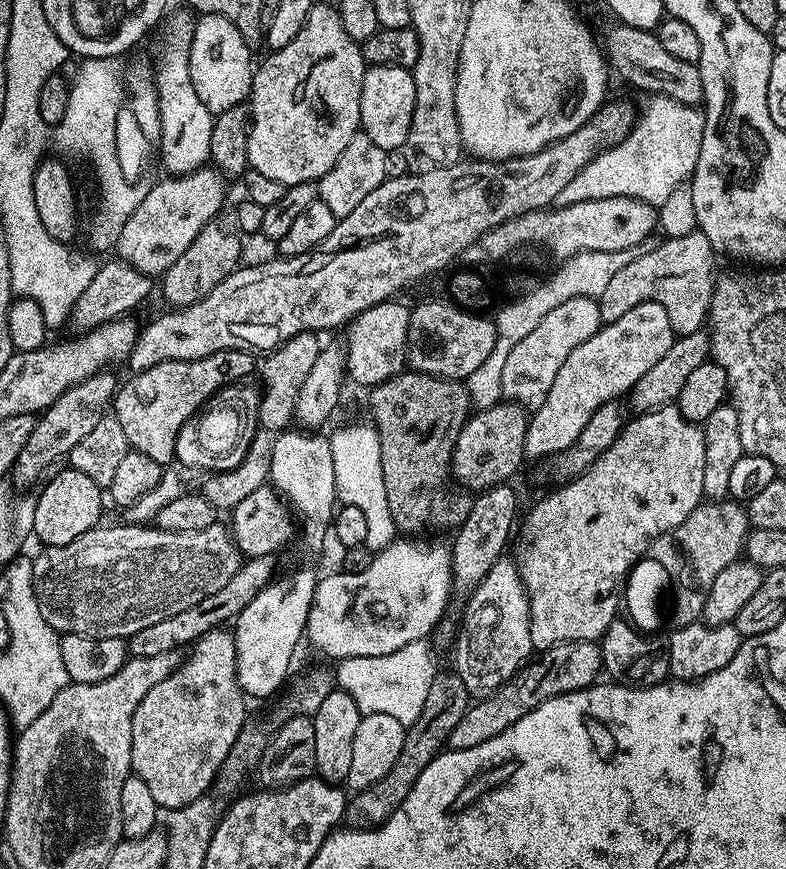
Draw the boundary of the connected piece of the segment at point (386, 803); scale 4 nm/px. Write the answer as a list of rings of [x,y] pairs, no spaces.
[[[455,670],[437,671],[430,682],[430,691],[426,694],[426,703],[422,705],[422,714],[418,714],[413,724],[407,725],[402,750],[398,753],[394,766],[390,766],[388,773],[379,782],[374,782],[374,786],[366,786],[366,790],[355,793],[347,801],[343,823],[350,828],[377,828],[379,824],[384,824],[390,814],[394,814],[394,810],[402,806],[406,794],[410,794],[414,782],[418,782],[418,774],[422,774],[422,770],[430,766],[435,756],[445,751],[450,730],[458,726],[469,703],[468,691],[459,674]]]

